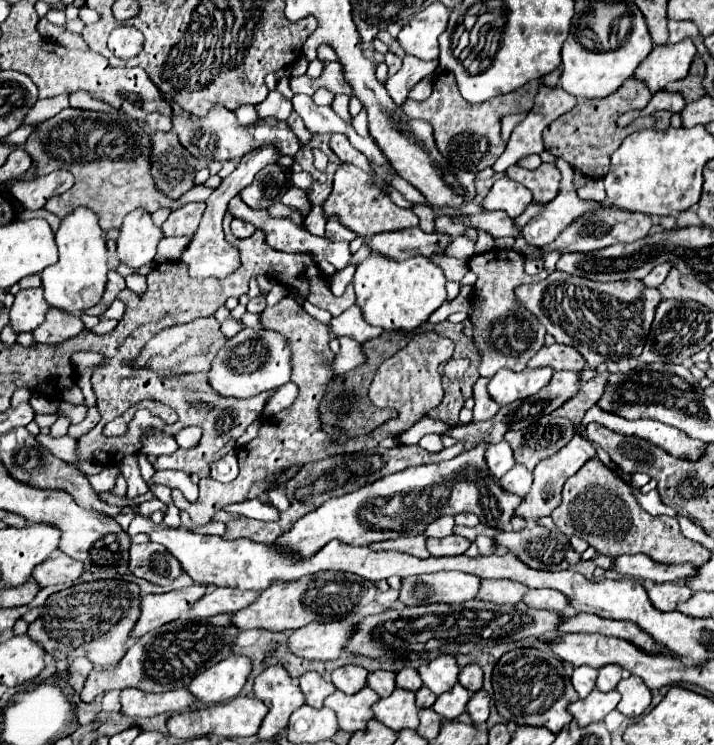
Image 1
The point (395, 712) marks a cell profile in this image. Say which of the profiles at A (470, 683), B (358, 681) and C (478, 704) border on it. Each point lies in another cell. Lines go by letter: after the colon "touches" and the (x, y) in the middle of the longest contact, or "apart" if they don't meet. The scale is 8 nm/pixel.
A: apart
B: apart
C: apart

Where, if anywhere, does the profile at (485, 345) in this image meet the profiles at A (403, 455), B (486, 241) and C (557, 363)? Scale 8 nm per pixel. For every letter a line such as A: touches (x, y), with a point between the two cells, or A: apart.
A: apart
B: touches (485, 251)
C: touches (533, 356)

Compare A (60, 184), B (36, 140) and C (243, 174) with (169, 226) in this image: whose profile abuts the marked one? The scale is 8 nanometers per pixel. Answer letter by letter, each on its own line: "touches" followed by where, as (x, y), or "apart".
A: apart
B: touches (187, 203)
C: touches (200, 220)

